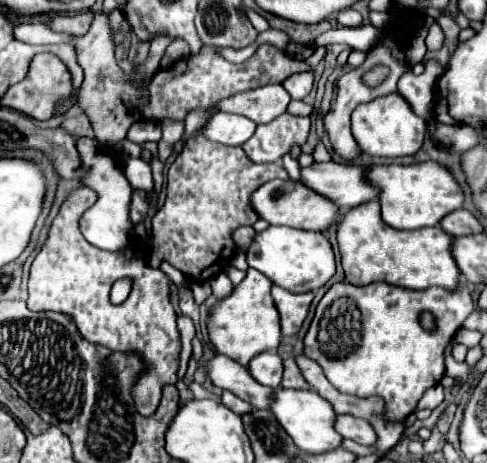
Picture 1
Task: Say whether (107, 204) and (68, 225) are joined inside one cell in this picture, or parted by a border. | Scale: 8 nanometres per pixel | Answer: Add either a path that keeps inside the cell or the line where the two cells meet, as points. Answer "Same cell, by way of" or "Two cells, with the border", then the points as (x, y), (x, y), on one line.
Two cells, with the border (82, 185), (87, 185), (90, 190), (97, 194), (97, 201), (82, 215), (79, 222), (80, 231), (94, 247), (107, 250)

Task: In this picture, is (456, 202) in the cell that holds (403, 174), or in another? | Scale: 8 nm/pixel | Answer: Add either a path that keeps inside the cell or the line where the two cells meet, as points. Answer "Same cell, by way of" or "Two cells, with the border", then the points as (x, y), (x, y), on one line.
Same cell, by way of (405, 179), (427, 196)

